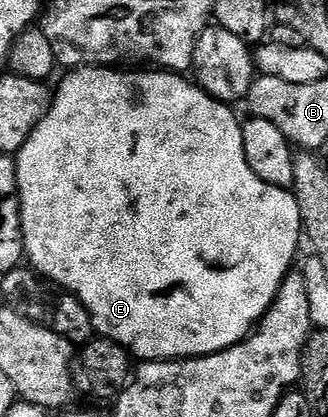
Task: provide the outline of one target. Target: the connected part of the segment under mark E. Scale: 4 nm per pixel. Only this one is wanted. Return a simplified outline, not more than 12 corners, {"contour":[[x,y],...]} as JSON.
{"contour":[[79,66],[29,265],[135,359],[261,322],[302,217],[189,77]]}

